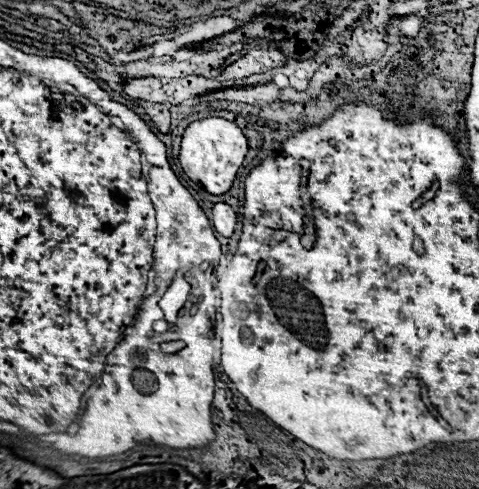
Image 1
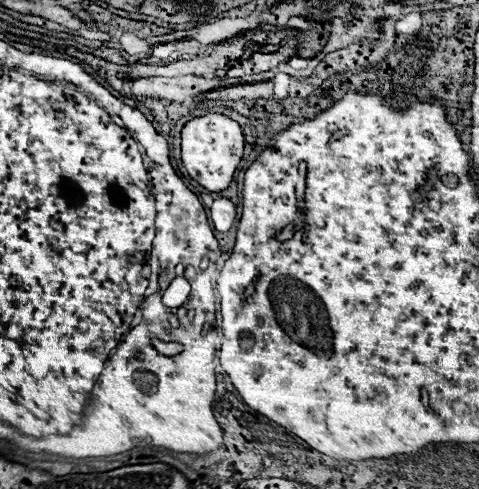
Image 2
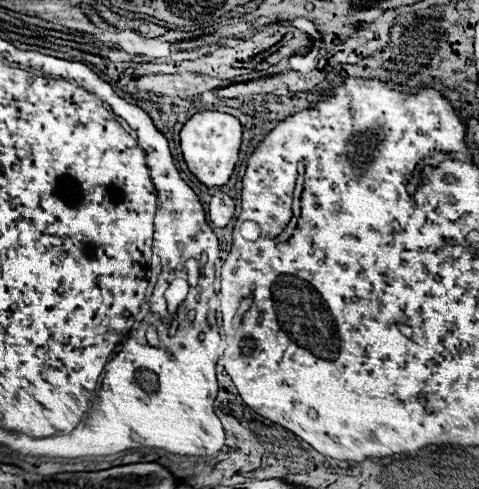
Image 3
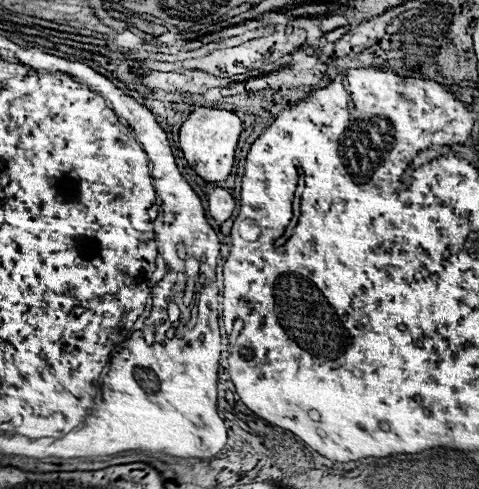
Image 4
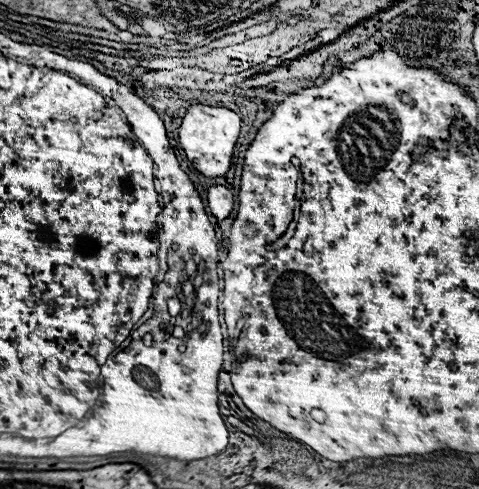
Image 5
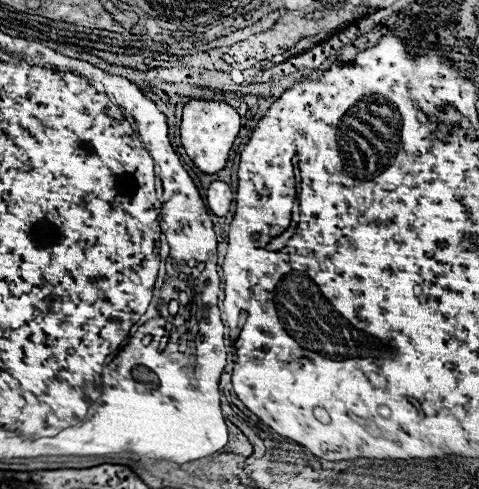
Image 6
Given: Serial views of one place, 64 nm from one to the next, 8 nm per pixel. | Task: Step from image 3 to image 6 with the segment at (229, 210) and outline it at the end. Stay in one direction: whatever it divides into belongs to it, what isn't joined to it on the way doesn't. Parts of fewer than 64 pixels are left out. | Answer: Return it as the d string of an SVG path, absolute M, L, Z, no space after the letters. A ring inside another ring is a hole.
M214 180L206 190L206 200L216 216L226 216L232 206L232 190L226 182Z

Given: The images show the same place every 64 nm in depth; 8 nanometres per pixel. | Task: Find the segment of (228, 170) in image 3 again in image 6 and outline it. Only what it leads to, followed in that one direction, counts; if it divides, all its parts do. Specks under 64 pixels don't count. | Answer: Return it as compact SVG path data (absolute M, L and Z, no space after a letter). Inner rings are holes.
M190 100L182 110L182 126L180 126L180 140L186 148L186 154L192 162L206 174L214 174L224 168L232 142L240 130L240 114L224 102L210 102L210 100Z

